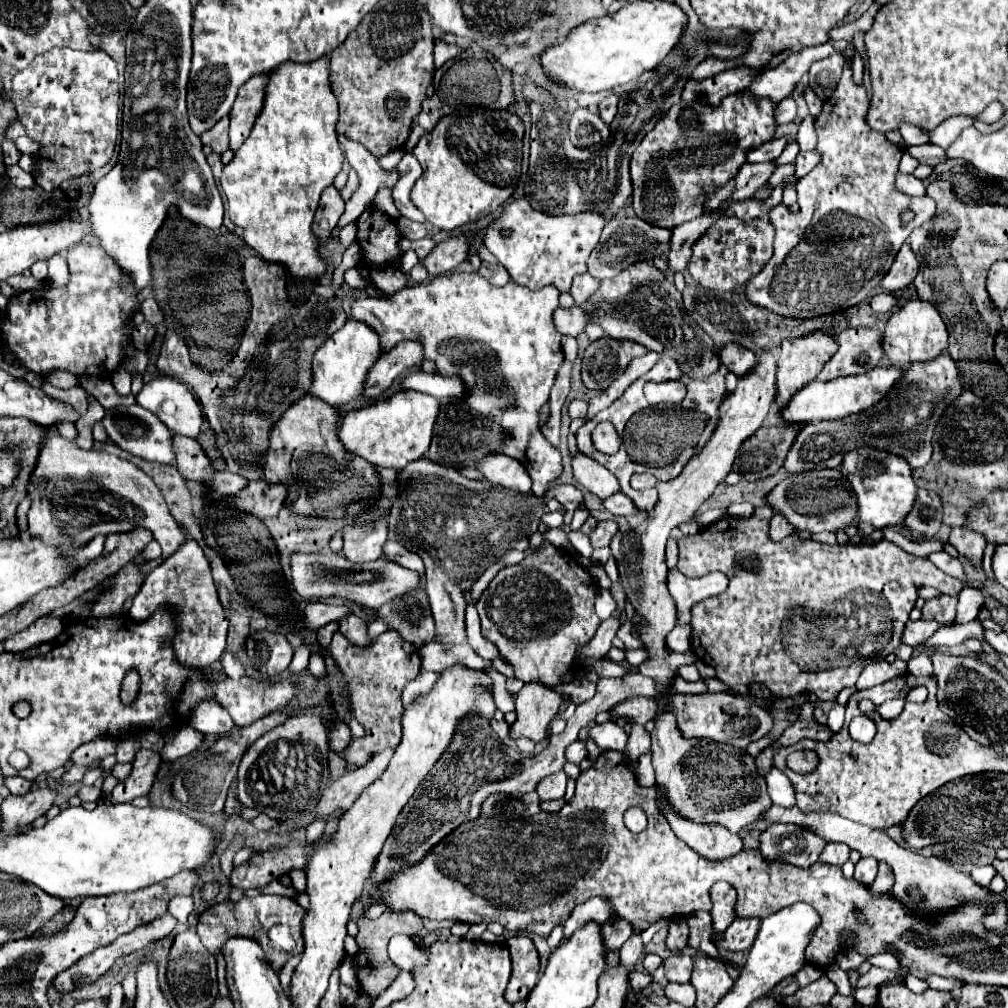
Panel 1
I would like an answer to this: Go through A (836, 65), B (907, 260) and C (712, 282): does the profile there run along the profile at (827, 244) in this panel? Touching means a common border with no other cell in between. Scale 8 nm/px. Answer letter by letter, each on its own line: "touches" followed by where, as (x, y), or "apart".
A: touches (837, 84)
B: touches (891, 264)
C: touches (771, 254)

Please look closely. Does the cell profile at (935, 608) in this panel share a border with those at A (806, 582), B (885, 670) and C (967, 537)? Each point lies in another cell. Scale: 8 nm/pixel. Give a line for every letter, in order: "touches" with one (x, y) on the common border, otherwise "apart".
A: touches (949, 594)
B: apart
C: apart

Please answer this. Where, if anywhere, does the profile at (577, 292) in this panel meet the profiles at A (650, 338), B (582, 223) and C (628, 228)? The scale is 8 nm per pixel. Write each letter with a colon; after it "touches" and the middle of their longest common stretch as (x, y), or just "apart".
A: touches (593, 294)
B: touches (573, 278)
C: touches (593, 276)

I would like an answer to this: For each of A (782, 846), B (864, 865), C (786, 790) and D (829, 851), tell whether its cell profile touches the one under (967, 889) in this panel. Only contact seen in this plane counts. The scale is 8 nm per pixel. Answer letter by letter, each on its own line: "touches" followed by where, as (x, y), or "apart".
A: touches (802, 826)
B: touches (870, 856)
C: touches (783, 805)
D: touches (840, 842)

